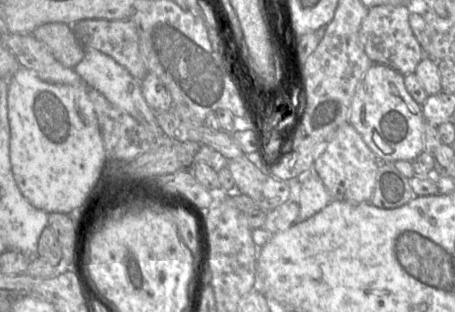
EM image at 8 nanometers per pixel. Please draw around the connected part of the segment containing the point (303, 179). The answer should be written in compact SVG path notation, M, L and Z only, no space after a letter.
M313 166L286 181L290 188L290 199L299 205L296 223L310 218L333 200Z

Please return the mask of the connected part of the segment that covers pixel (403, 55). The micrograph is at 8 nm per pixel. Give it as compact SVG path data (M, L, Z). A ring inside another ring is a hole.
M414 1L406 5L380 5L368 9L361 23L359 40L372 63L389 66L402 75L415 72L425 55L409 24L409 16L413 9Z

